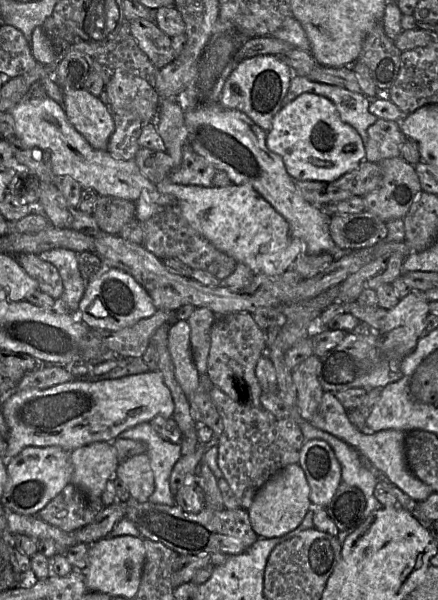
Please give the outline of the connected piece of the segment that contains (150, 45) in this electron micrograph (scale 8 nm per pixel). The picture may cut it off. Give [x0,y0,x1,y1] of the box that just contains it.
[130,20,175,70]

